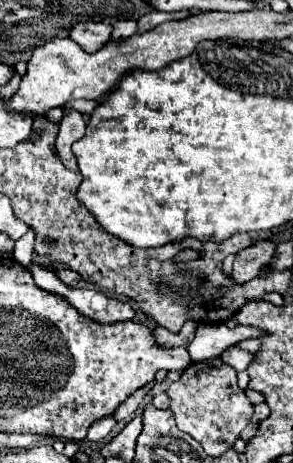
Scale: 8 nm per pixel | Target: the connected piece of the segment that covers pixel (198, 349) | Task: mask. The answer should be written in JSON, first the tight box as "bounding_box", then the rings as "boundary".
{"bounding_box":[188,323,260,363],"boundary":[[[224,323],[198,325],[196,335],[194,335],[192,343],[188,345],[188,353],[194,363],[210,361],[210,359],[220,357],[220,353],[224,349],[228,349],[230,345],[244,341],[244,339],[252,339],[252,337],[260,337],[260,331],[256,331],[254,327],[238,325],[236,329],[228,329]]]}

